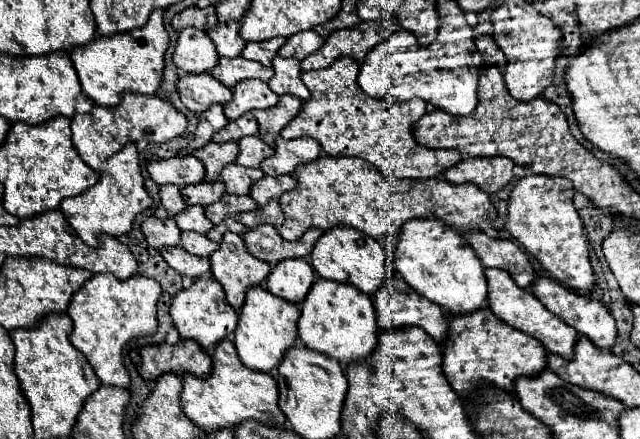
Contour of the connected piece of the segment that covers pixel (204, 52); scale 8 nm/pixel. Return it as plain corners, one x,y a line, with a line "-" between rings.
187,28
179,34
177,48
173,52
173,62
185,74
203,74
215,68
219,56
215,44
205,32
201,34
197,32
197,28

